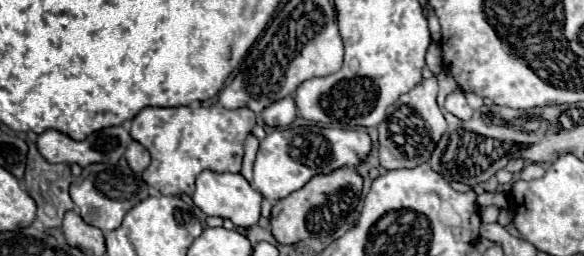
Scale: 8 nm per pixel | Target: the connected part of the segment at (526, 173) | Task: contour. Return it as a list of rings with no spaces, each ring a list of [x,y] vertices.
[[[527,164],[523,170],[521,170],[521,178],[523,180],[535,180],[535,178],[541,178],[545,174],[543,166],[541,164]]]

